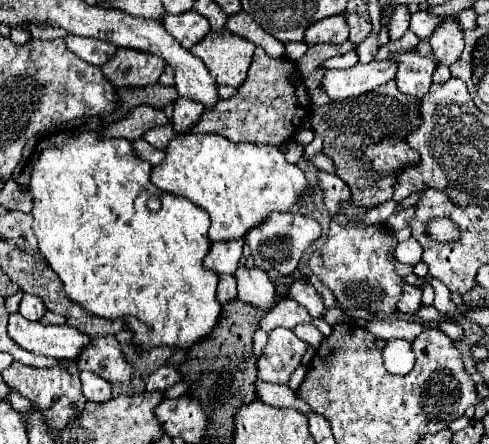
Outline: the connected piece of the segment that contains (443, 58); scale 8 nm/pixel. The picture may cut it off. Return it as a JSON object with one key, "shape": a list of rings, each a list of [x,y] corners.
{"shape":[[[456,15],[444,17],[438,23],[434,33],[430,35],[430,47],[436,55],[436,59],[440,61],[434,71],[434,83],[446,83],[452,77],[448,71],[448,65],[454,63],[464,49],[464,31],[462,31]]]}

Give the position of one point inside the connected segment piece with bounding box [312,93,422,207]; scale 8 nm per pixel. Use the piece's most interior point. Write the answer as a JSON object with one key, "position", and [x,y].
{"position":[347,126]}

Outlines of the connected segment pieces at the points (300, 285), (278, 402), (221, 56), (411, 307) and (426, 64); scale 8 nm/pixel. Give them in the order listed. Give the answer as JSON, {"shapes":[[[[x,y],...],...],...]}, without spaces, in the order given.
{"shapes":[[[[306,279],[297,281],[290,286],[288,296],[308,309],[313,319],[321,317],[325,311],[323,299],[314,286]]],[[[258,379],[256,381],[256,395],[268,405],[292,407],[292,409],[298,409],[304,415],[310,413],[308,403],[302,401],[300,397],[296,397],[296,393],[288,385],[270,385],[270,383],[264,383],[264,381]]],[[[222,31],[206,35],[204,41],[196,43],[190,51],[204,61],[218,85],[240,87],[252,61],[254,43]]],[[[404,285],[404,295],[400,299],[398,311],[408,313],[408,315],[416,315],[420,307],[424,307],[422,305],[422,289],[414,287],[414,285]]],[[[402,53],[394,55],[398,61],[396,85],[404,95],[412,95],[422,99],[432,85],[432,59],[420,57],[418,53]]]]}

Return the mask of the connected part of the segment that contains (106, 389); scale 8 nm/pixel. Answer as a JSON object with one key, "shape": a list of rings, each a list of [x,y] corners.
{"shape":[[[88,371],[80,373],[80,381],[82,381],[82,393],[88,401],[104,403],[110,399],[110,383],[108,381],[104,381],[98,375],[92,375]]]}

